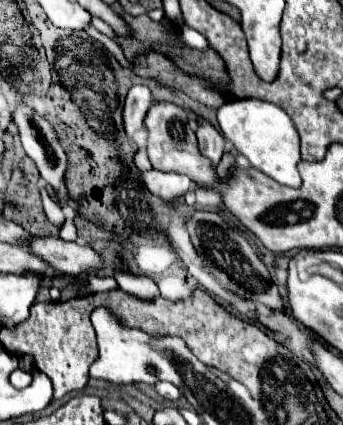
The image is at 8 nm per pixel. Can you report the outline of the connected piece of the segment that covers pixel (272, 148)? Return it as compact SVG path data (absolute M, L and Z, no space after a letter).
M240 99L240 101L230 101L222 105L216 117L218 117L222 135L228 141L232 141L236 151L242 153L254 169L266 173L280 185L288 185L288 187L302 185L298 175L300 137L298 137L298 131L294 129L292 119L284 109L260 99Z

